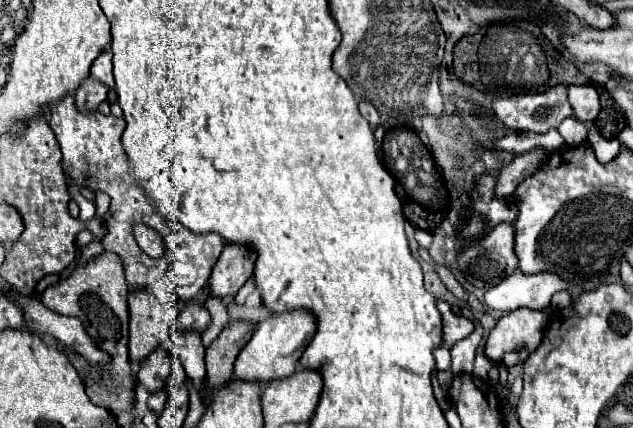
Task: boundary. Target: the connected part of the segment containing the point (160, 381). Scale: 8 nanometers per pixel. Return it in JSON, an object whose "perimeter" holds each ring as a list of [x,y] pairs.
{"perimeter":[[[158,346],[158,350],[152,352],[138,370],[138,380],[150,394],[164,390],[168,384],[170,368],[166,364],[166,358],[168,358],[168,352],[164,350],[164,346]]]}

